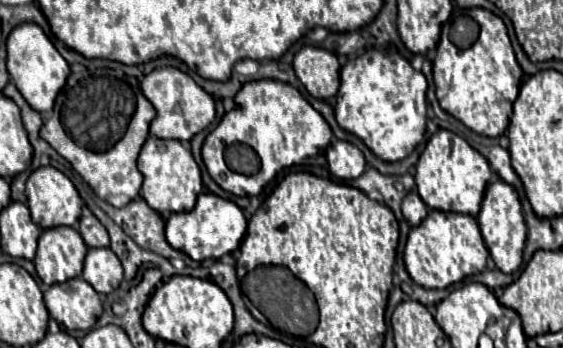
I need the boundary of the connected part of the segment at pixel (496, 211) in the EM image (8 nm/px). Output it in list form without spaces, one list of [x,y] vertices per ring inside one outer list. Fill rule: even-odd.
[[[498,179],[486,189],[482,209],[478,213],[478,225],[480,225],[486,247],[490,251],[490,257],[494,259],[496,267],[502,273],[516,271],[522,263],[522,249],[524,249],[524,243],[526,243],[528,229],[526,229],[526,221],[524,221],[524,215],[522,215],[520,197],[510,183]]]

